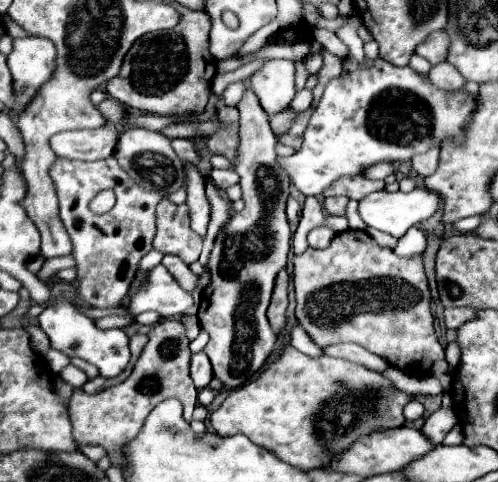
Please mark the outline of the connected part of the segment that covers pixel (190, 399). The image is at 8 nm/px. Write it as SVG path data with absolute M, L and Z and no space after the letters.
M176 318L162 320L162 328L152 328L148 334L148 344L142 350L142 356L138 358L132 374L128 380L124 380L118 386L106 388L104 392L98 392L96 396L88 396L82 390L76 390L70 404L68 414L72 422L72 434L82 444L100 444L108 450L108 456L112 464L124 464L124 452L122 448L134 440L148 414L154 410L156 404L168 398L176 398L184 406L184 420L192 422L192 410L196 406L198 390L190 378L190 340L186 338L184 324Z

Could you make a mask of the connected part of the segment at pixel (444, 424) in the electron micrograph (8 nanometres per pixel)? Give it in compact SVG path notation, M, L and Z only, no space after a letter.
M438 408L436 412L432 412L424 426L422 426L422 432L434 442L434 444L442 444L444 436L458 424L456 420L456 414L452 408Z

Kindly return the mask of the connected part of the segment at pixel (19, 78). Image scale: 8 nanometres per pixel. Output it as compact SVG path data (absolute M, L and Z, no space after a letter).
M28 36L14 38L14 50L8 56L8 68L14 78L16 112L24 110L38 88L50 80L56 68L56 48L50 40Z

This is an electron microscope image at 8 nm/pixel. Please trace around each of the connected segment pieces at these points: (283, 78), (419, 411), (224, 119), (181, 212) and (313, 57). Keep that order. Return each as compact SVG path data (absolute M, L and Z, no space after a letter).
M270 60L248 80L268 116L286 110L296 96L292 60Z
M412 400L412 402L409 402L403 410L406 421L414 421L422 417L424 411L424 406L416 400Z
M218 100L218 118L222 122L222 128L220 128L220 132L208 136L206 146L210 148L212 154L224 154L230 162L234 162L236 150L238 150L238 116L236 116L236 108L230 108L230 106L220 108L220 100Z
M164 198L156 214L158 234L154 238L154 248L162 254L176 254L186 264L196 262L202 250L202 236L190 228L188 206L176 206L168 198Z
M316 52L316 54L310 54L304 58L304 66L310 74L316 74L320 68L322 68L322 52Z

